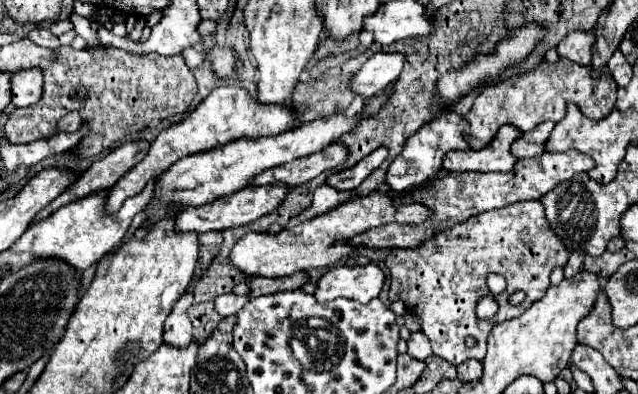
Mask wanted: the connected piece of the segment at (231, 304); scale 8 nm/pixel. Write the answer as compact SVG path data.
M227 293L227 295L221 295L215 299L215 309L223 315L223 317L229 317L229 315L235 315L239 309L243 309L243 305L249 301L247 295L235 295L235 293Z

